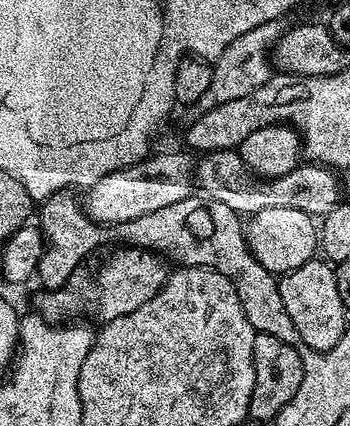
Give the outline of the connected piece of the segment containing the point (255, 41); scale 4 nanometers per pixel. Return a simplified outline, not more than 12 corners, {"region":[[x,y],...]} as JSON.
{"region":[[285,17],[244,32],[213,59],[199,111],[240,100],[272,75]]}

